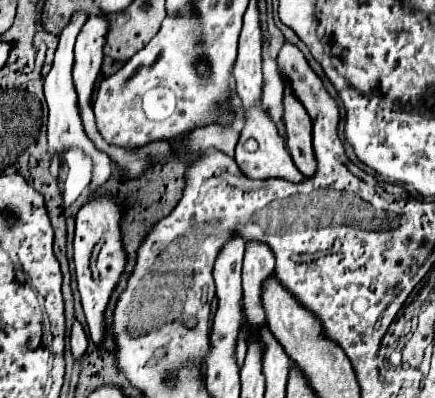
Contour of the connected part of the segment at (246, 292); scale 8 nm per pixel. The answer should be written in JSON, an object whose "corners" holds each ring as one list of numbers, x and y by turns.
{"corners":[[247,243,243,259,243,307,251,331,265,325,261,307,261,283,273,273,275,253,265,243]]}

